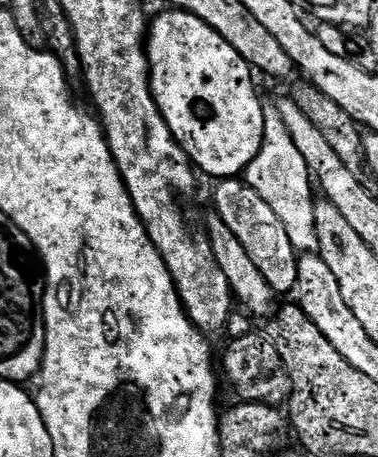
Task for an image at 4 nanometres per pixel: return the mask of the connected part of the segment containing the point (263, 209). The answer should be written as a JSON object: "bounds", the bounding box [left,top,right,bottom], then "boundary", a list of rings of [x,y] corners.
{"bounds":[213,178,300,293],"boundary":[[[245,178],[224,179],[217,186],[214,191],[213,210],[222,218],[224,225],[228,225],[232,233],[236,233],[236,241],[244,245],[248,257],[252,257],[252,262],[256,264],[257,278],[262,278],[259,280],[276,293],[293,292],[297,285],[300,255],[294,250],[292,241],[288,241],[288,233],[284,230],[284,225],[280,225],[280,217],[272,213],[268,201],[264,201],[264,197],[256,193],[256,189],[248,186]]]}

